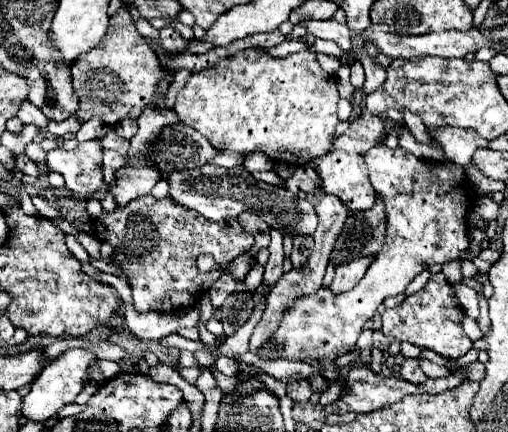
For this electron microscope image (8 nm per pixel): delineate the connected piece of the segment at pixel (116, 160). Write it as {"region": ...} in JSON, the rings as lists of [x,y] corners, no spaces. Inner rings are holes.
{"region":[[[105,151],[103,153],[103,173],[105,173],[105,183],[113,181],[113,173],[123,167],[127,163],[127,159],[123,155],[119,155],[117,151]]]}

